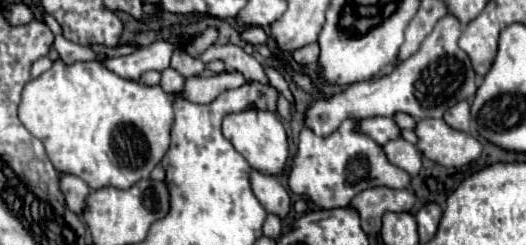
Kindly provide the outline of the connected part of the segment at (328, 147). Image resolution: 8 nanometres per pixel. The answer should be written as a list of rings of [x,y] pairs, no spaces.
[[[346,120],[340,124],[340,128],[336,128],[330,136],[324,138],[318,138],[308,128],[300,132],[298,150],[288,174],[288,186],[296,196],[306,198],[310,204],[322,210],[332,210],[348,206],[350,200],[366,188],[386,186],[394,190],[404,190],[410,186],[412,176],[388,164],[382,146],[378,146],[372,138],[364,134],[356,134],[354,126],[356,122]]]

